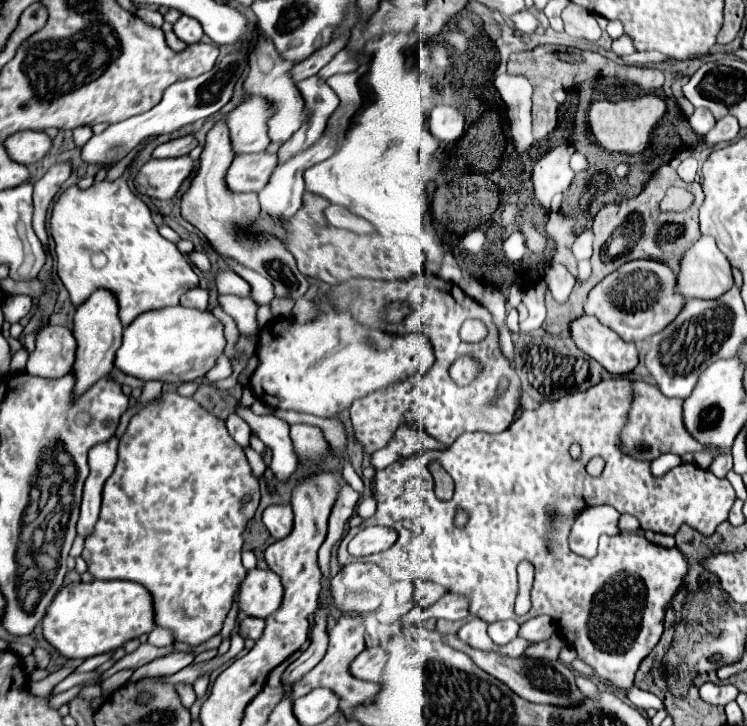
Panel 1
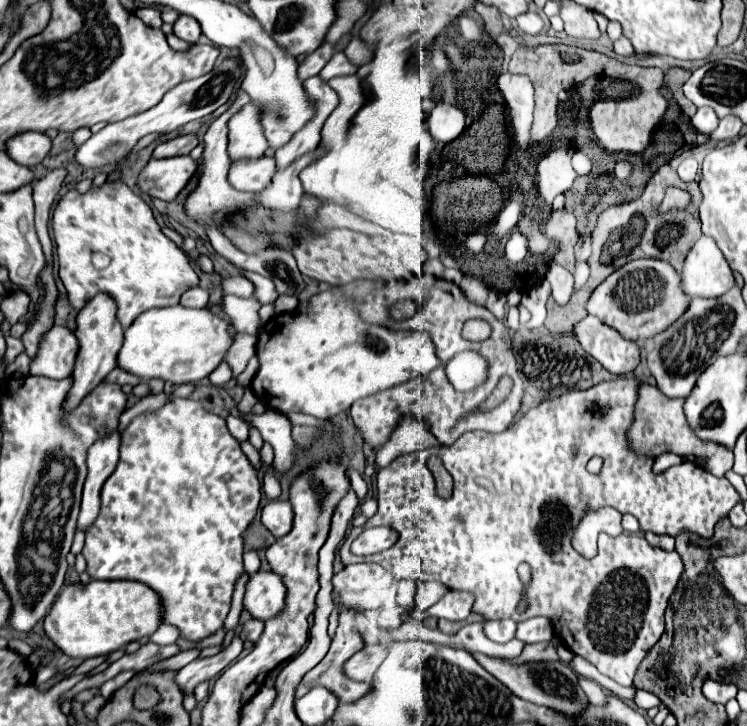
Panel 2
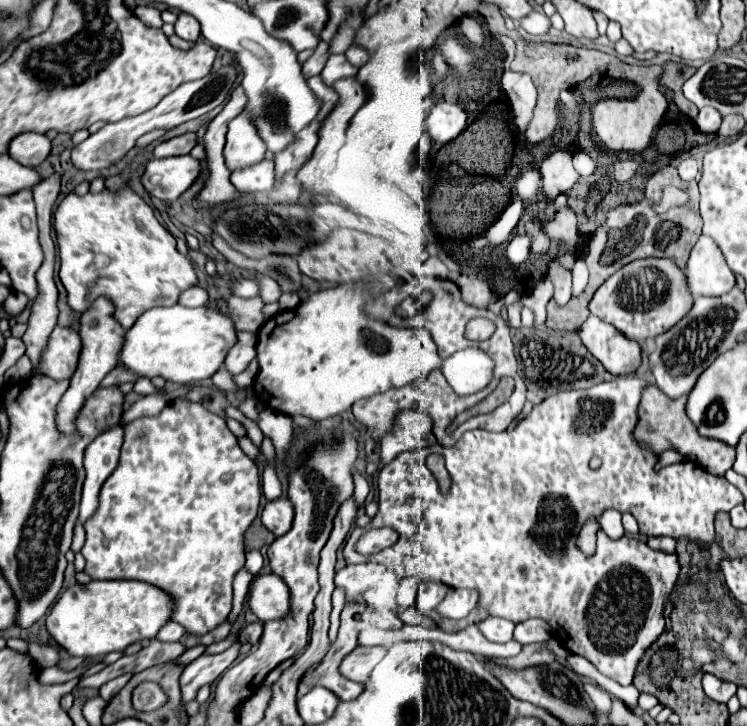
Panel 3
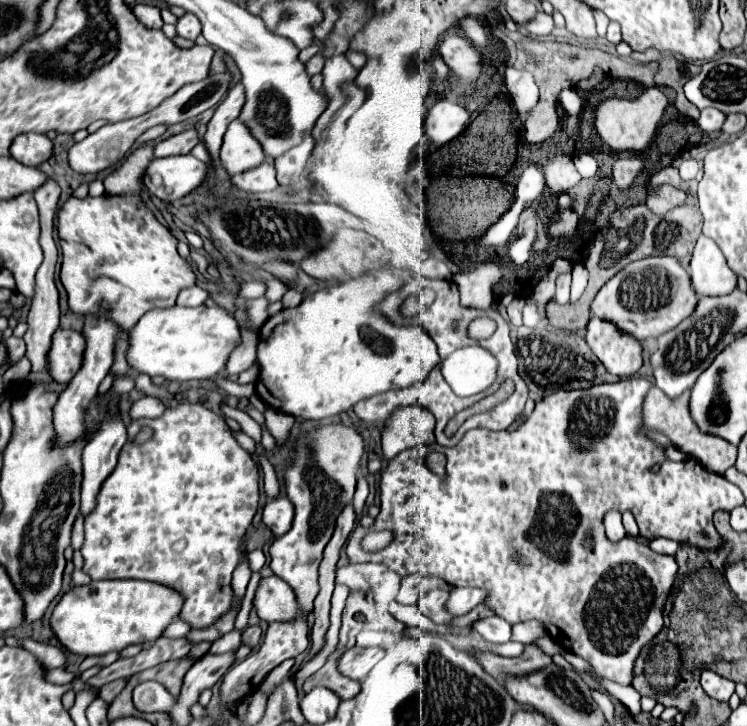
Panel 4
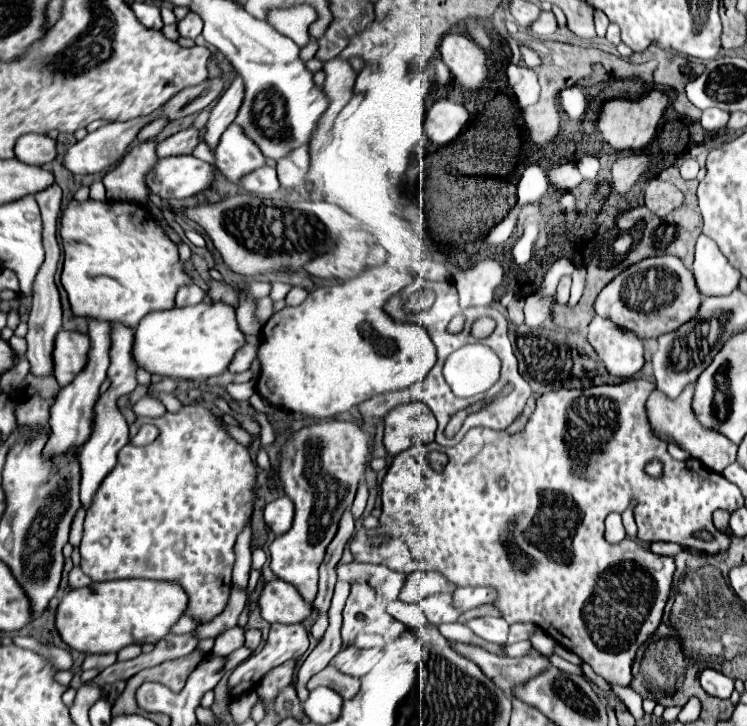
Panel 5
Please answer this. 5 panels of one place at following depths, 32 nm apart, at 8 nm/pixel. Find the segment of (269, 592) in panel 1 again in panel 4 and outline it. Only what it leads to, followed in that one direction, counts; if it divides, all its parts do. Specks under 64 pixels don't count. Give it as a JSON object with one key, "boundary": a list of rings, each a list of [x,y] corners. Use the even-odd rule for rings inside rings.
{"boundary":[[[278,576],[260,578],[252,600],[252,608],[264,622],[294,620],[300,614],[292,588]]]}

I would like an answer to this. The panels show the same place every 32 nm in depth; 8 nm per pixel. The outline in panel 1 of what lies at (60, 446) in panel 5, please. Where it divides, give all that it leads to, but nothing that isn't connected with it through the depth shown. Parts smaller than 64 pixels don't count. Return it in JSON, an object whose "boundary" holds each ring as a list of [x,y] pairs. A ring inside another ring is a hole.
{"boundary":[[[98,288],[94,290],[88,300],[84,300],[74,314],[74,338],[78,342],[76,350],[76,362],[74,362],[74,374],[76,374],[76,396],[86,392],[98,378],[108,374],[112,370],[112,352],[120,346],[122,336],[122,324],[118,318],[118,304],[110,290]]]}

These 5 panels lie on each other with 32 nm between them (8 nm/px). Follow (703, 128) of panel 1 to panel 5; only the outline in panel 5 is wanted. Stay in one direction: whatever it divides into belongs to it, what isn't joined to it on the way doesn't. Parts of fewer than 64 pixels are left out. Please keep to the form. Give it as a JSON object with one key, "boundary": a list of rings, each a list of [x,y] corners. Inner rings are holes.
{"boundary":[[[706,108],[706,110],[702,112],[700,124],[702,124],[702,128],[704,128],[706,132],[718,132],[718,130],[722,130],[722,128],[726,126],[728,118],[730,118],[730,114],[720,112],[720,108]]]}

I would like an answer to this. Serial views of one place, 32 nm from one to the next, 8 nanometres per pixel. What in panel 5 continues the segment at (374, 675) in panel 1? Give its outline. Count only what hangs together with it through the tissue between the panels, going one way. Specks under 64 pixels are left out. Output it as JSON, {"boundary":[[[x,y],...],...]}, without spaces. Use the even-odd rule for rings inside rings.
{"boundary":[[[350,646],[346,650],[342,650],[332,664],[336,664],[336,668],[342,674],[354,676],[354,678],[362,678],[364,674],[368,674],[368,670],[382,658],[382,650],[380,648],[366,648],[360,650],[356,646]]]}

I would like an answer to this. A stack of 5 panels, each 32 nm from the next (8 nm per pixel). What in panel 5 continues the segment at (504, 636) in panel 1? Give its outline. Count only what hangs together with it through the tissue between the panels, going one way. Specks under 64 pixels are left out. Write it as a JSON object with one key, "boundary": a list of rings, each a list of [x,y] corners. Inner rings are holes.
{"boundary":[[[474,618],[466,624],[476,636],[484,638],[486,642],[494,642],[494,644],[506,644],[508,640],[508,624],[502,618]]]}

